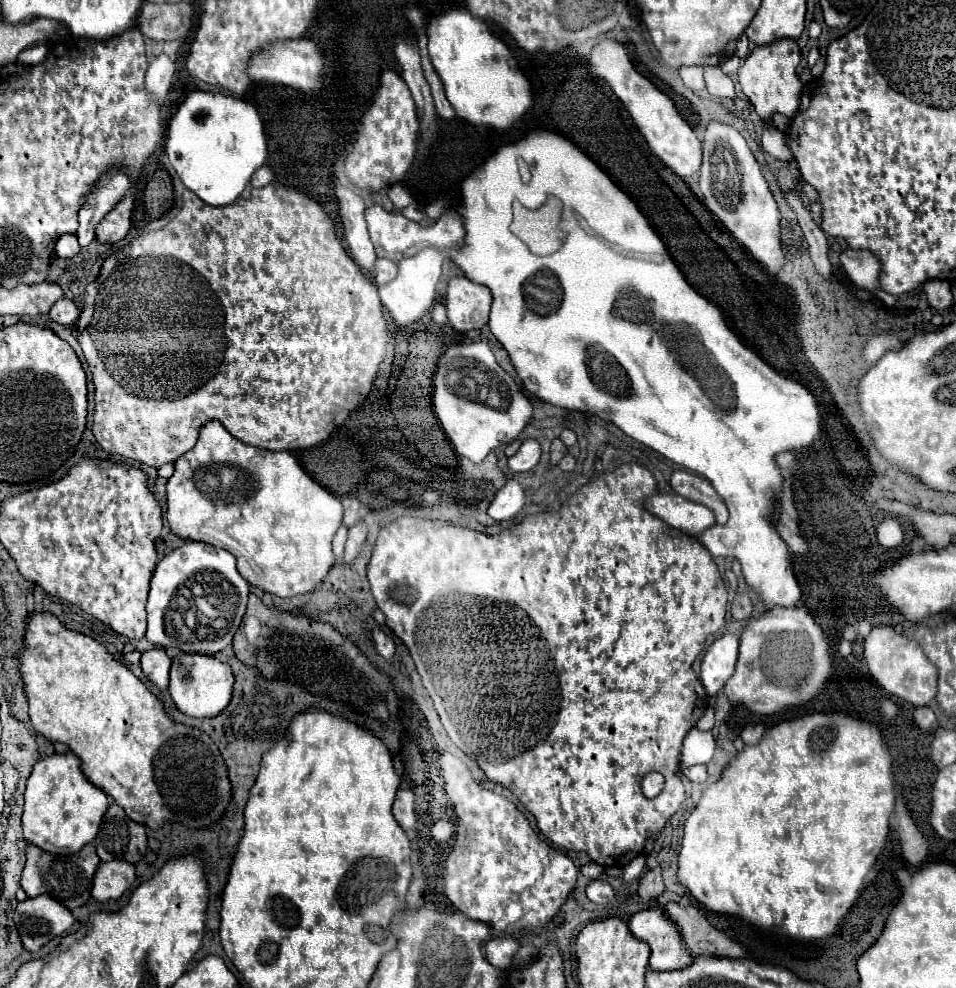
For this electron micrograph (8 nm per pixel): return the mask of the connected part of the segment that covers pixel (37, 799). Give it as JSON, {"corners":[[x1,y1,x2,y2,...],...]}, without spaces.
{"corners":[[53,754,41,758,27,780,25,810,23,810,23,836,51,854,75,854,97,836,103,814,109,806,107,794,89,782,81,768,81,760,67,754]]}

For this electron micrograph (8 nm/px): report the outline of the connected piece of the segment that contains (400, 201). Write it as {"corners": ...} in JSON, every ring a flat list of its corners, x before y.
{"corners":[[403,184,391,186,387,194,389,194,389,198,391,198,391,202,393,202,393,206,395,206,397,210,403,210,405,206,409,206,409,204,413,202,413,196,409,194,409,190,407,190]]}

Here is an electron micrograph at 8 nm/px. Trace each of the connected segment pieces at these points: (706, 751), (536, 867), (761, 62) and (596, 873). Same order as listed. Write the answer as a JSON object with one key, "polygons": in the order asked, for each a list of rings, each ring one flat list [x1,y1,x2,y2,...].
{"polygons":[[[693,728,689,736,683,742,681,750,681,766,693,766,693,764,709,764,715,754,715,736,713,732,701,732]],[[443,766,445,786,443,790,449,796,449,804,457,814,457,830,453,848,447,856,445,868,445,896,451,900,453,908,469,918,491,924,495,930,505,934,529,932,545,928,561,910,561,906,571,896,577,882,577,866,563,852,549,846,547,840,541,840,537,830,529,826,527,816,507,798,483,788,467,766]],[[793,38,775,40,771,44,763,44,751,50,751,54,745,58,743,66,739,68,739,84,749,102,755,106,757,114,763,118,763,122,771,122,771,116,775,112,791,118,795,110,799,108,801,98,801,80,797,76,797,66,801,60,799,46]],[[589,862,585,865,583,865,580,868,580,872,587,878,590,878,590,880,599,878,604,873,604,868,595,863,595,862]]]}

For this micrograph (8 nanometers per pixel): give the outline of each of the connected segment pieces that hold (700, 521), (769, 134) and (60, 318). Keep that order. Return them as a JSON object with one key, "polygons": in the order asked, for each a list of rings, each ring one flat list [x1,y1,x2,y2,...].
{"polygons":[[[659,492,657,496,651,496,651,500,647,500,647,510,689,536,699,536,715,526,715,514,707,506,691,502,679,494]],[[769,128,769,130,763,130,760,143,761,146,763,146,763,150,765,150,767,154,771,154,773,158,785,160,785,162,791,162,791,160,793,160,791,150,787,148,785,138,783,138,783,134,781,134,779,130,771,130,771,128]],[[67,298,57,300,49,310,49,318,59,324,73,324,77,320,77,316,79,316,79,310,77,310,75,302,67,300]]]}

